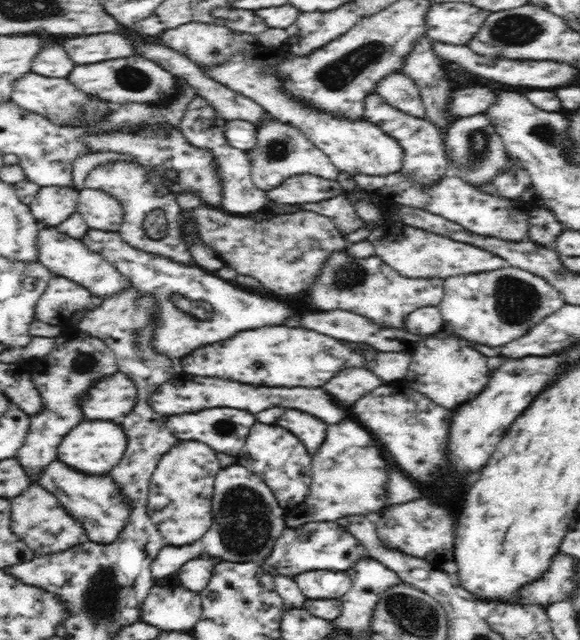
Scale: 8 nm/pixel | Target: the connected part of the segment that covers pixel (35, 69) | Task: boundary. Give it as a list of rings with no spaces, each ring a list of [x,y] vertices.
[[[61,43],[47,44],[33,59],[31,72],[48,78],[63,78],[75,69],[75,63],[69,59]]]

